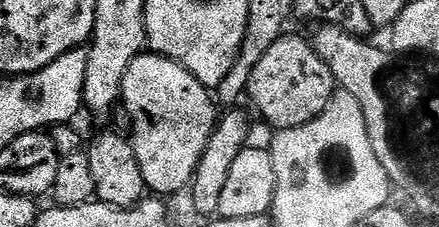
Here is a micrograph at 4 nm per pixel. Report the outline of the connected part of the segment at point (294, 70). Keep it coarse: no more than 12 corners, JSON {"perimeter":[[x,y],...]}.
{"perimeter":[[281,35],[247,91],[273,127],[311,122],[335,95],[327,62]]}

